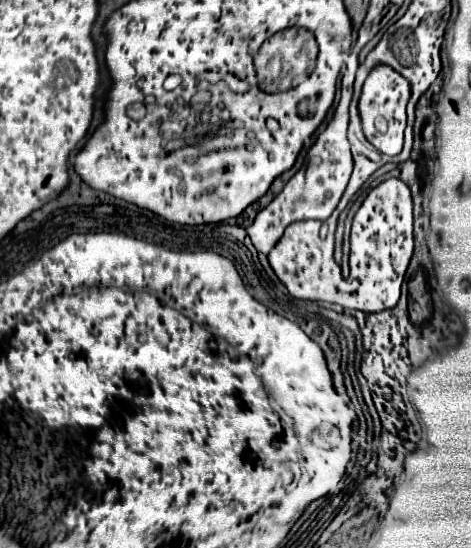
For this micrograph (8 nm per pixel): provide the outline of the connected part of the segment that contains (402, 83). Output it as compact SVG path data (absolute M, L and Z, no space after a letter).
M379 65L372 69L368 81L364 83L362 103L358 105L362 117L362 129L366 139L384 155L398 155L404 145L404 129L406 129L406 105L412 93L412 85L392 67Z

